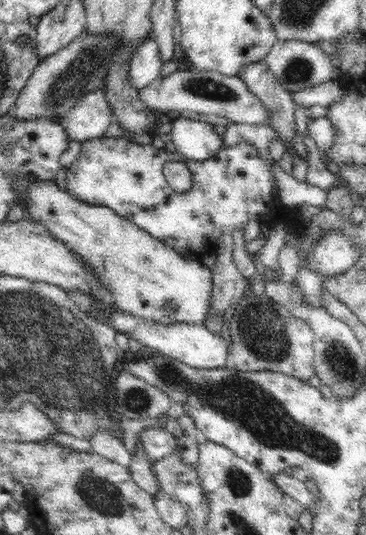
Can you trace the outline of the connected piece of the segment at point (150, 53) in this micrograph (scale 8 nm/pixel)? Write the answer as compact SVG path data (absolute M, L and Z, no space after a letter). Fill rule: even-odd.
M149 38L142 42L130 63L130 82L140 91L160 76L163 63L156 41Z

